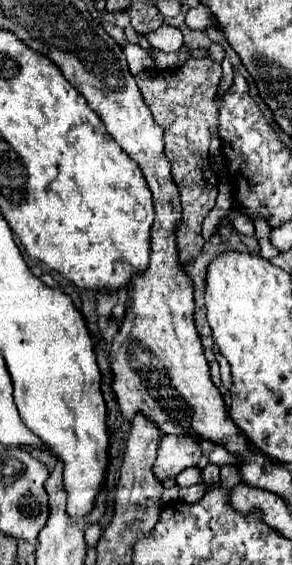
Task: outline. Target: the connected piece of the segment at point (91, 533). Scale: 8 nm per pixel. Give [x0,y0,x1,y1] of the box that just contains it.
[84,523,102,548]

